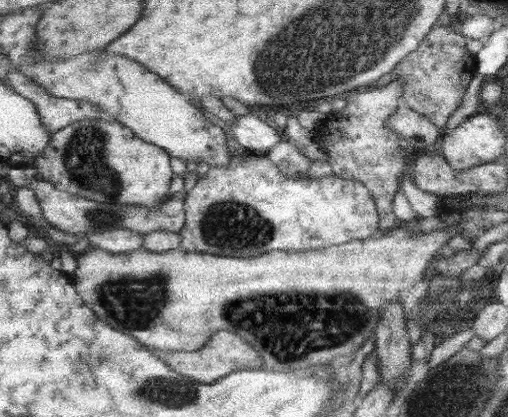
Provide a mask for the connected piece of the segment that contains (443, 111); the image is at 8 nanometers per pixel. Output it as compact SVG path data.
M451 25L432 27L418 48L394 67L393 80L400 80L404 90L400 99L402 106L422 114L436 127L444 127L448 118L459 108L466 87L477 72L475 55L466 49L468 41L462 33L455 32Z

